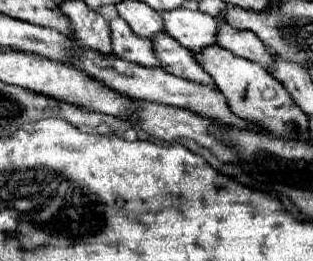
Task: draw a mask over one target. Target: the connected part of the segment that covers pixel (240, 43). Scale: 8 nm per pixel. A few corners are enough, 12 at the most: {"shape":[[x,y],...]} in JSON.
{"shape":[[218,23],[216,45],[268,69],[272,53],[254,33]]}

